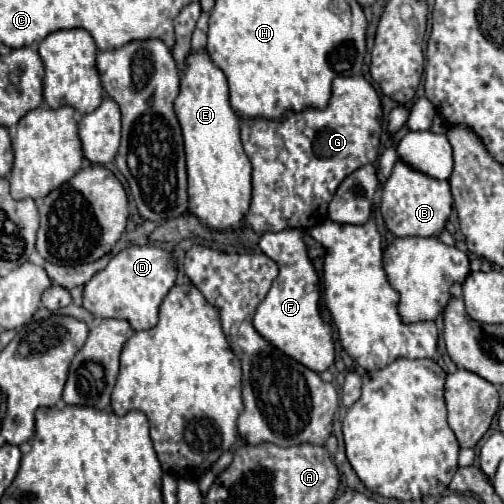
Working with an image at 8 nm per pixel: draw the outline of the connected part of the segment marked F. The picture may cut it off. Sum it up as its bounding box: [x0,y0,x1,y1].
[254,228,334,372]

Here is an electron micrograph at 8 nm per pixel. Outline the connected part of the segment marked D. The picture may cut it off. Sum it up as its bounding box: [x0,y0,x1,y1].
[84,246,176,330]

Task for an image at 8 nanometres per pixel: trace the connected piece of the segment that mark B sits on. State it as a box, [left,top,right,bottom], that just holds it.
[380,160,452,236]

